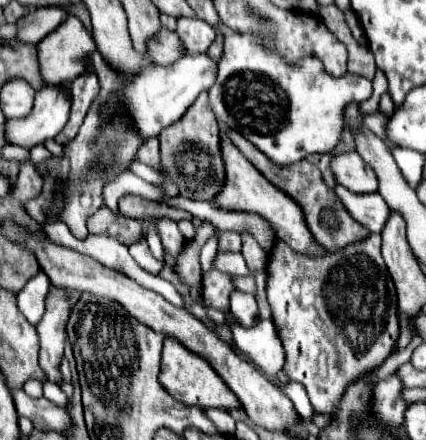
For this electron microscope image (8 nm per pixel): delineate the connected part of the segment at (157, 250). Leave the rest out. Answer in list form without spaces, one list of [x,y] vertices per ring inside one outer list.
[[[151,224],[149,234],[147,234],[147,244],[149,244],[149,248],[151,248],[153,256],[155,256],[157,260],[165,262],[165,248],[163,248],[163,244],[161,244],[161,240],[159,240],[159,236],[157,236],[157,232],[155,232],[155,226],[153,226],[153,224]]]

